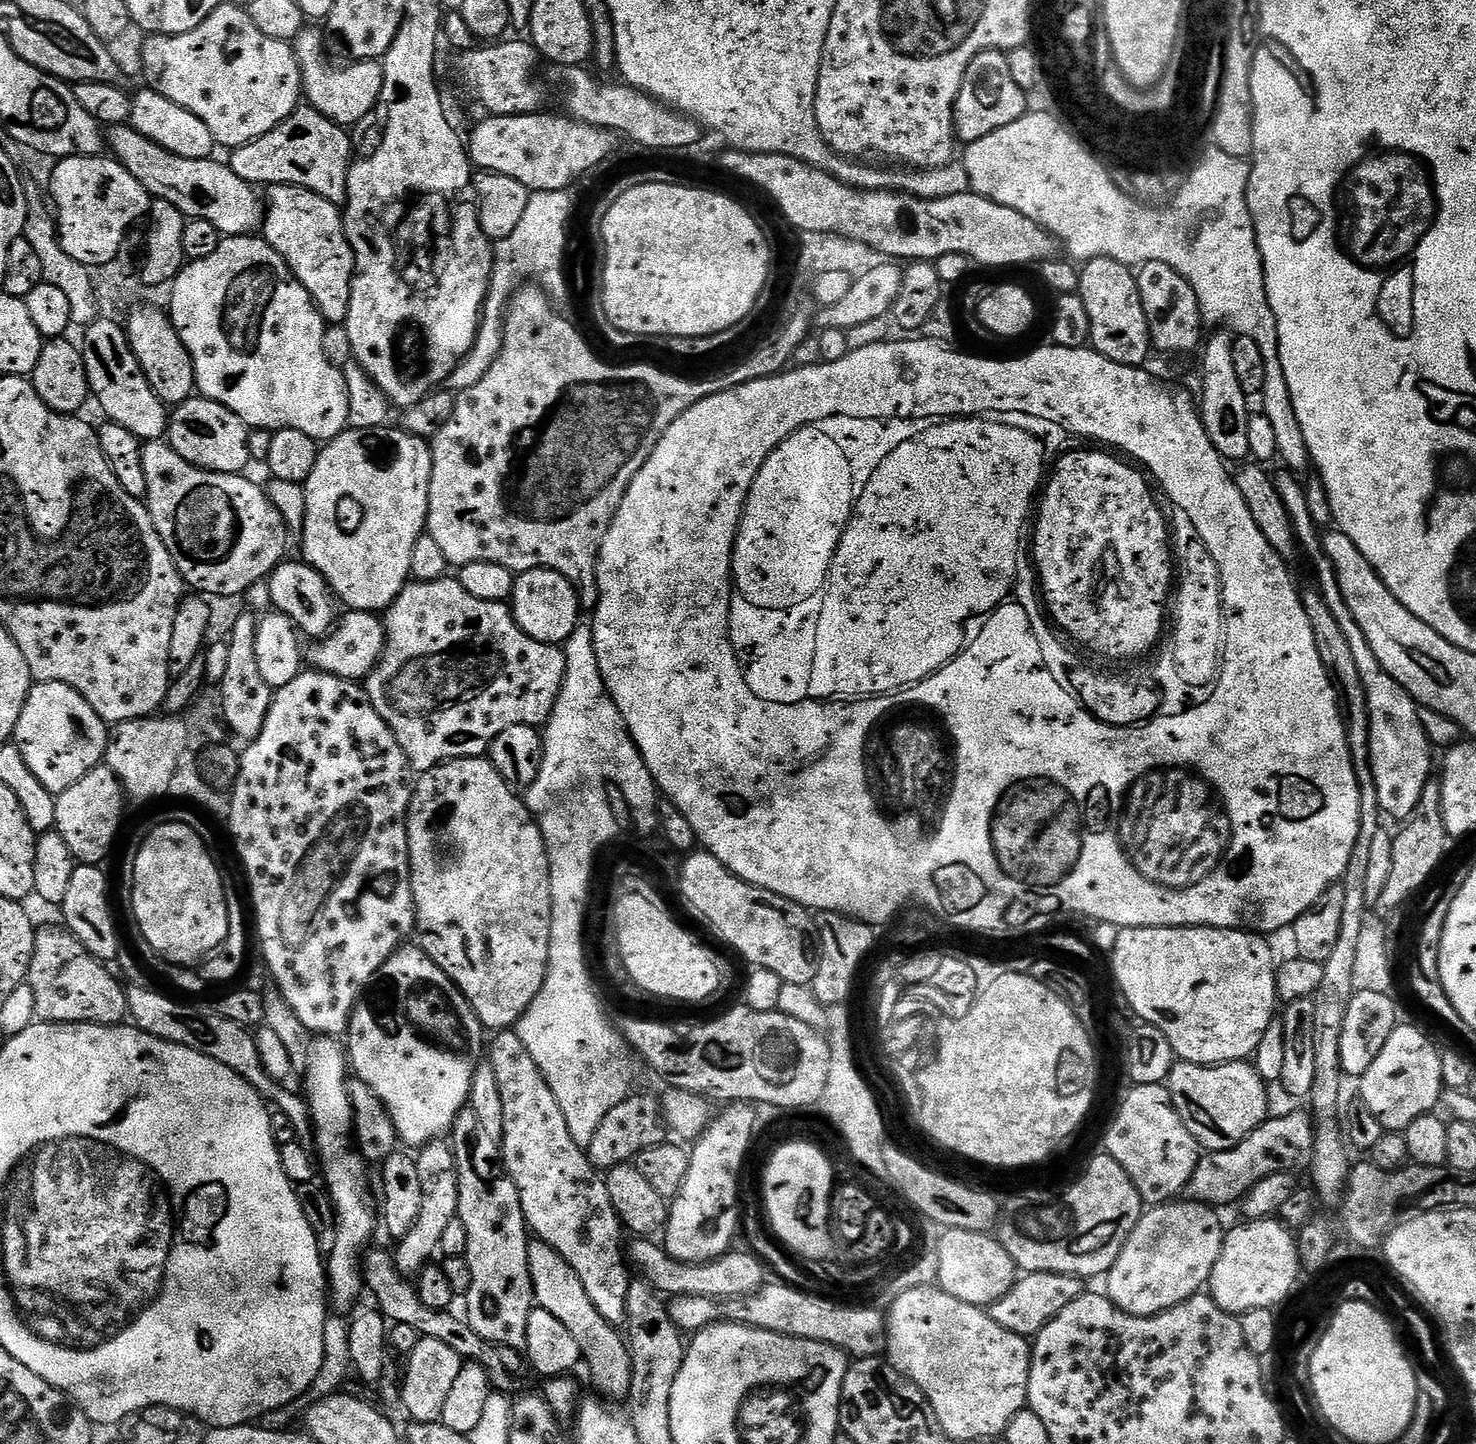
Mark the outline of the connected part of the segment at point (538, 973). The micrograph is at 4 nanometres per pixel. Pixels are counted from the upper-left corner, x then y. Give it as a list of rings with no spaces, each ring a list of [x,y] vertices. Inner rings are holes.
[[[471,756],[465,760],[450,760],[423,773],[414,784],[412,805],[408,811],[408,849],[410,850],[410,874],[412,893],[416,903],[416,928],[420,932],[419,947],[459,987],[460,992],[470,1001],[481,1025],[488,1030],[511,1029],[522,1018],[522,1014],[534,1002],[548,969],[550,954],[550,922],[552,921],[552,887],[550,886],[550,862],[544,835],[527,803],[498,774],[498,770],[487,758]]]

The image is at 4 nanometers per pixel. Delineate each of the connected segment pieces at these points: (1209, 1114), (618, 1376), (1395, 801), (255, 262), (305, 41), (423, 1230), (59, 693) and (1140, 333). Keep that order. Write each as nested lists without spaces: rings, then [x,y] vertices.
[[[1243,1060],[1230,1061],[1229,1064],[1189,1064],[1176,1062],[1166,1081],[1168,1092],[1172,1095],[1172,1105],[1184,1120],[1196,1143],[1212,1152],[1227,1152],[1228,1149],[1245,1140],[1259,1124],[1269,1119],[1269,1085],[1260,1077],[1251,1063]]]
[[[536,1238],[528,1245],[530,1278],[533,1280],[535,1303],[539,1307],[550,1310],[556,1318],[570,1330],[574,1342],[578,1342],[578,1350],[581,1357],[588,1360],[588,1368],[592,1371],[592,1380],[596,1388],[605,1397],[627,1397],[630,1390],[630,1378],[632,1377],[632,1363],[628,1346],[623,1335],[618,1333],[617,1325],[611,1324],[590,1302],[590,1294],[586,1294],[586,1286],[582,1286],[582,1278],[574,1274],[570,1262],[558,1254],[547,1242]]]
[[[1280,470],[1272,476],[1278,495],[1282,498],[1282,506],[1286,506],[1286,514],[1292,519],[1292,530],[1296,533],[1296,543],[1301,549],[1308,551],[1308,560],[1316,571],[1318,590],[1326,598],[1326,606],[1334,613],[1342,634],[1350,645],[1358,674],[1362,677],[1362,690],[1366,690],[1368,703],[1368,721],[1370,722],[1370,754],[1372,763],[1372,781],[1378,790],[1378,802],[1381,813],[1385,817],[1393,816],[1397,822],[1403,822],[1416,811],[1418,802],[1424,793],[1424,787],[1430,782],[1428,776],[1432,772],[1433,745],[1428,743],[1428,735],[1420,721],[1421,709],[1412,696],[1386,670],[1382,670],[1382,662],[1370,650],[1370,642],[1366,642],[1366,634],[1362,634],[1362,626],[1354,614],[1350,614],[1350,606],[1346,606],[1346,598],[1342,598],[1342,590],[1338,586],[1338,574],[1334,574],[1334,566],[1330,566],[1330,558],[1324,553],[1324,541],[1321,529],[1316,527],[1314,518],[1310,518],[1310,502],[1306,502],[1304,484],[1297,473]]]
[[[259,235],[223,237],[218,250],[214,250],[214,254],[185,263],[184,269],[176,275],[170,291],[172,291],[170,319],[194,362],[194,374],[199,395],[226,406],[234,414],[238,414],[238,418],[242,418],[242,422],[252,430],[264,428],[271,433],[282,430],[302,430],[302,434],[310,434],[310,438],[318,442],[327,442],[335,436],[341,436],[346,431],[349,427],[350,398],[346,390],[343,371],[332,365],[323,354],[323,334],[326,322],[320,317],[320,311],[317,310],[315,302],[302,286],[302,282],[298,282],[295,274],[288,269],[288,263]]]
[[[308,30],[301,32],[294,44],[296,61],[300,64],[300,79],[306,82],[307,103],[338,125],[355,126],[359,124],[372,113],[373,106],[378,102],[378,94],[382,94],[383,63],[376,60],[357,60],[345,63],[345,68],[316,68],[312,72],[310,32]]]
[[[437,1138],[423,1145],[415,1153],[415,1157],[418,1179],[422,1182],[422,1210],[418,1210],[418,1218],[414,1226],[410,1226],[405,1236],[399,1237],[397,1244],[400,1245],[394,1248],[398,1270],[408,1278],[415,1277],[420,1269],[433,1259],[432,1251],[440,1248],[446,1222],[457,1219],[459,1210],[458,1170],[451,1143],[447,1139]]]
[[[62,682],[33,683],[16,723],[14,742],[26,758],[26,766],[34,770],[38,782],[54,794],[70,790],[91,768],[101,767],[108,751],[109,725],[70,686]]]
[[[1094,258],[1087,261],[1079,269],[1080,287],[1078,294],[1086,306],[1086,314],[1090,314],[1090,341],[1091,347],[1101,352],[1106,358],[1110,358],[1119,364],[1125,364],[1131,368],[1144,366],[1153,351],[1150,330],[1146,310],[1142,310],[1142,298],[1138,294],[1136,285],[1136,272],[1129,265],[1122,262],[1114,262],[1110,258]]]

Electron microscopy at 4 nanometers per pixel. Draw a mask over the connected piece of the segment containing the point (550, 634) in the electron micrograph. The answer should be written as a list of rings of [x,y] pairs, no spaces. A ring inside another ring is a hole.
[[[535,568],[516,576],[510,601],[516,624],[531,640],[563,646],[581,623],[582,597],[575,584],[549,568]]]

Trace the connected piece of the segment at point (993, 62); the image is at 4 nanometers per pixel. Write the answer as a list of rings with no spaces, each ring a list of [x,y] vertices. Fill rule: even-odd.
[[[999,50],[979,52],[966,70],[952,111],[957,137],[965,145],[970,145],[978,138],[986,138],[986,134],[1002,126],[1010,126],[1010,122],[1022,118],[1025,112],[1029,111],[1028,100],[1029,93],[1020,89],[1018,82],[1014,82],[1014,77],[1010,74],[1008,57],[1005,53]]]

